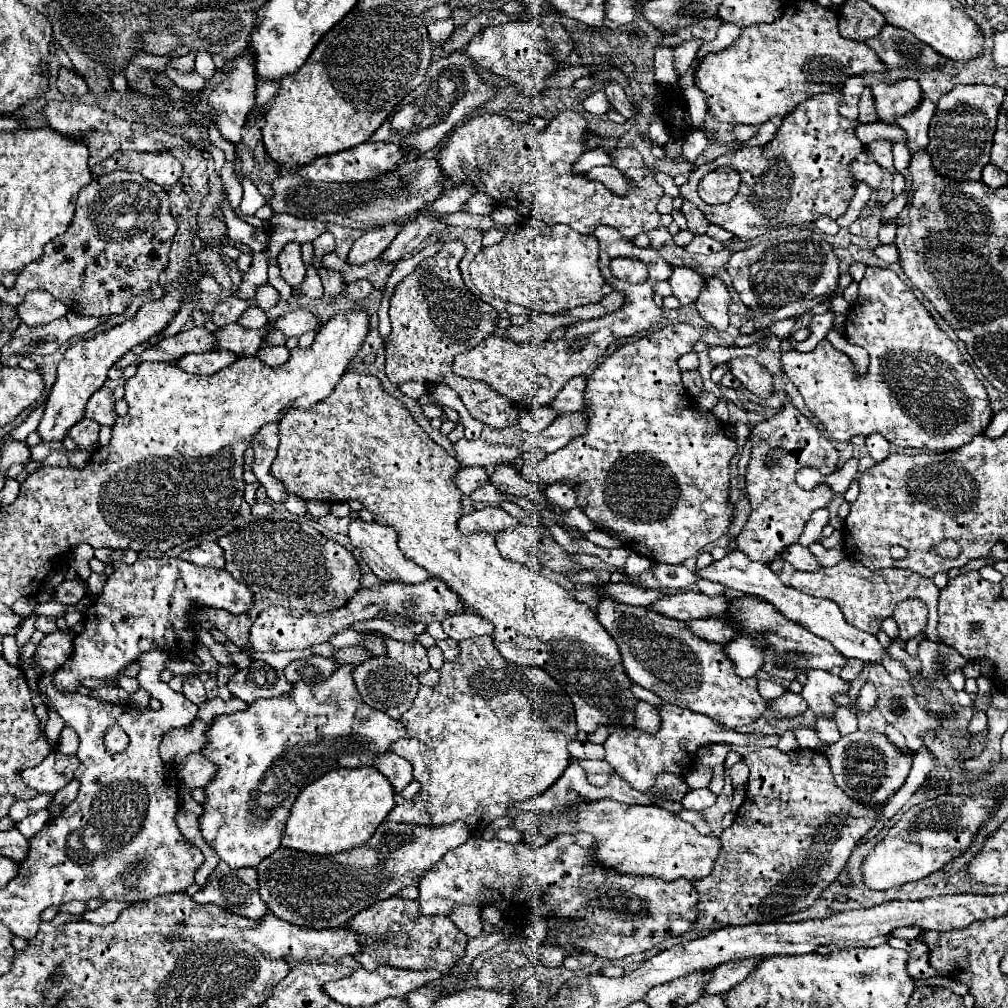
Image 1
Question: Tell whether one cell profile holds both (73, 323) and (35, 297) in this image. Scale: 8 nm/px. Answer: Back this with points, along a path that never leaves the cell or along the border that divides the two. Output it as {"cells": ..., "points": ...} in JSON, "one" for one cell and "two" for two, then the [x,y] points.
{"cells":"two","points":[[21,323],[32,327],[40,326],[61,319],[69,311]]}

